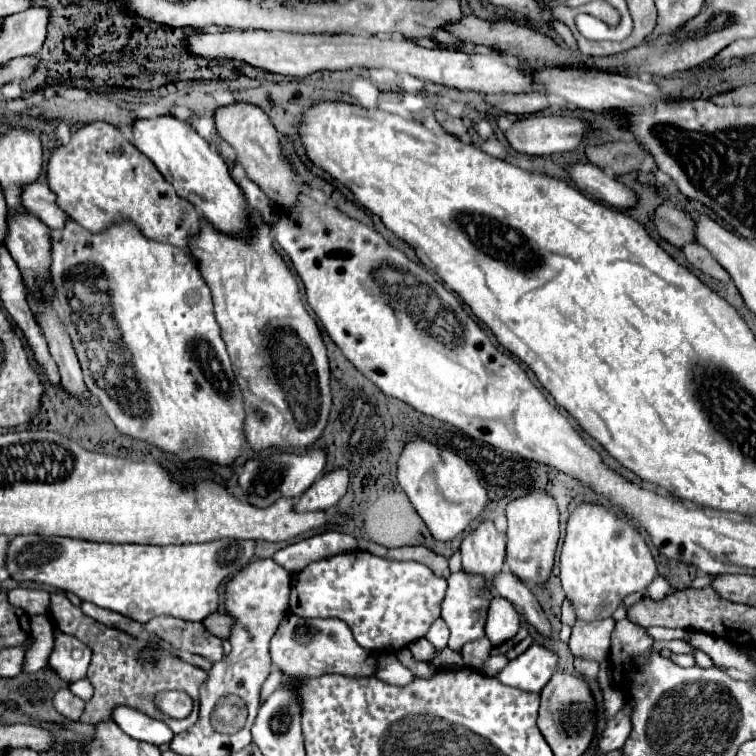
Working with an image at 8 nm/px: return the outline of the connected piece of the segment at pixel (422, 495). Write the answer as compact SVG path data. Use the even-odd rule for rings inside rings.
M413 440L403 446L397 462L397 482L431 530L433 538L441 542L455 540L487 504L487 492L479 484L471 466L453 450L425 440Z

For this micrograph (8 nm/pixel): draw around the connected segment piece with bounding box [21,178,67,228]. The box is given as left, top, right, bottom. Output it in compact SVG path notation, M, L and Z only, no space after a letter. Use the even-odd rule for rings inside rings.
M43 178L21 188L21 202L29 214L37 216L49 228L59 228L67 220L61 208L57 208L55 196L53 192L49 192L49 186Z

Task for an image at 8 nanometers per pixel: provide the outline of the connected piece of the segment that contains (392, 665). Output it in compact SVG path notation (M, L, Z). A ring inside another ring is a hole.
M383 654L381 658L381 668L377 672L377 678L381 678L383 682L389 684L397 684L397 686L405 686L413 682L413 674L409 668L405 668L395 654Z

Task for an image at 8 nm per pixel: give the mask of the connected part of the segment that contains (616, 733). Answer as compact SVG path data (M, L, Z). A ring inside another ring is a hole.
M625 702L623 708L607 722L603 736L599 738L599 752L615 750L625 744L631 734L631 704Z

